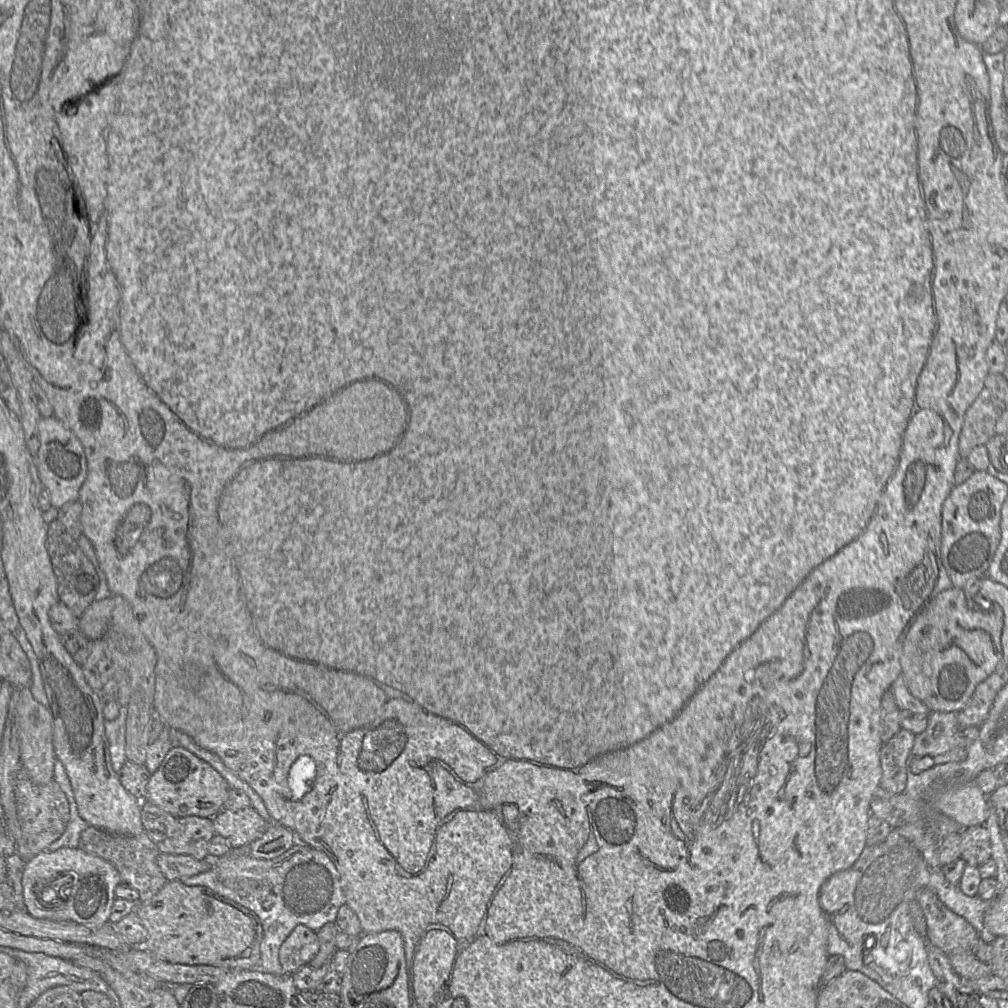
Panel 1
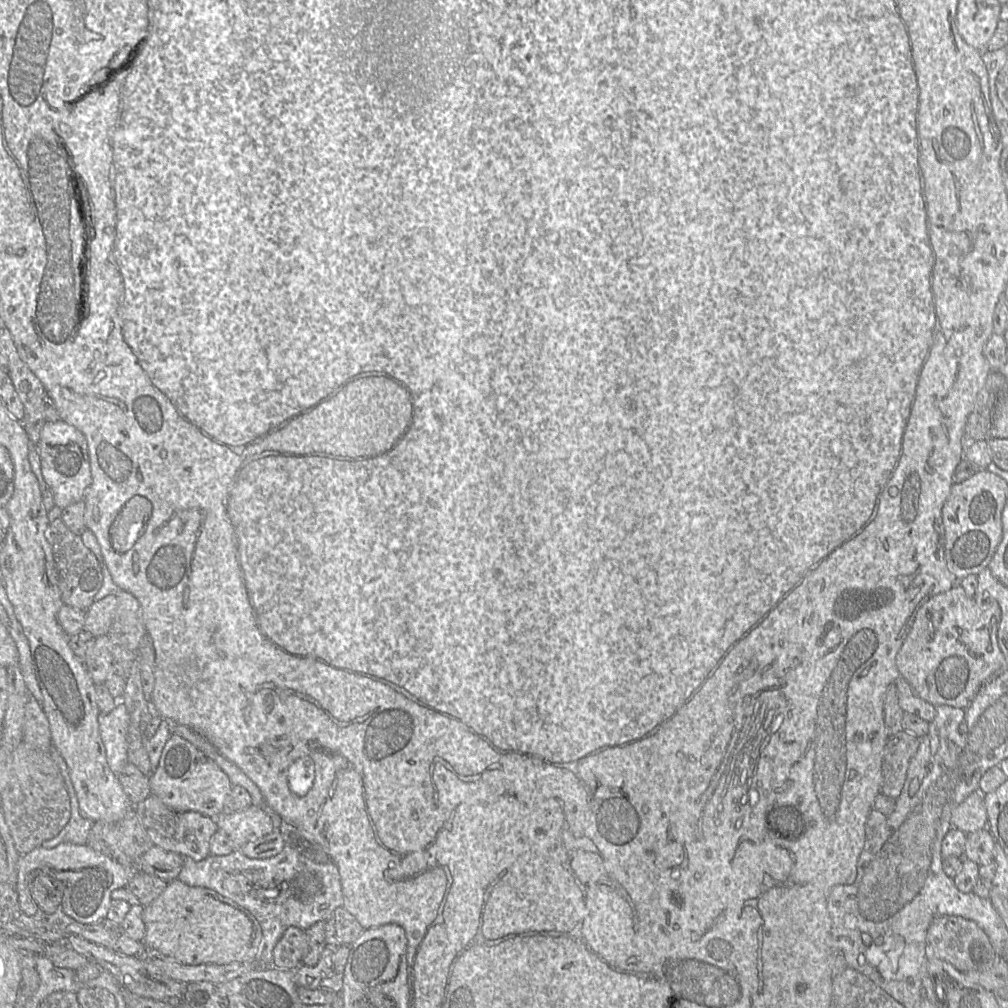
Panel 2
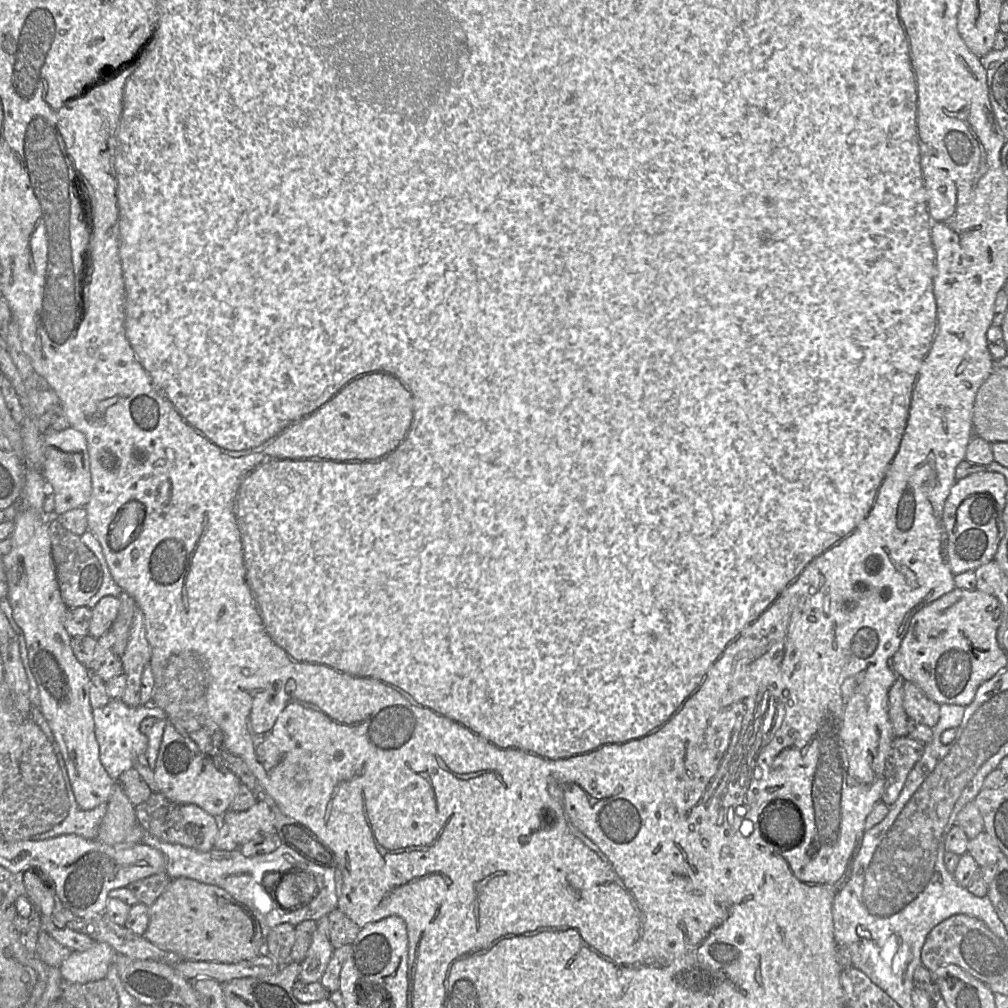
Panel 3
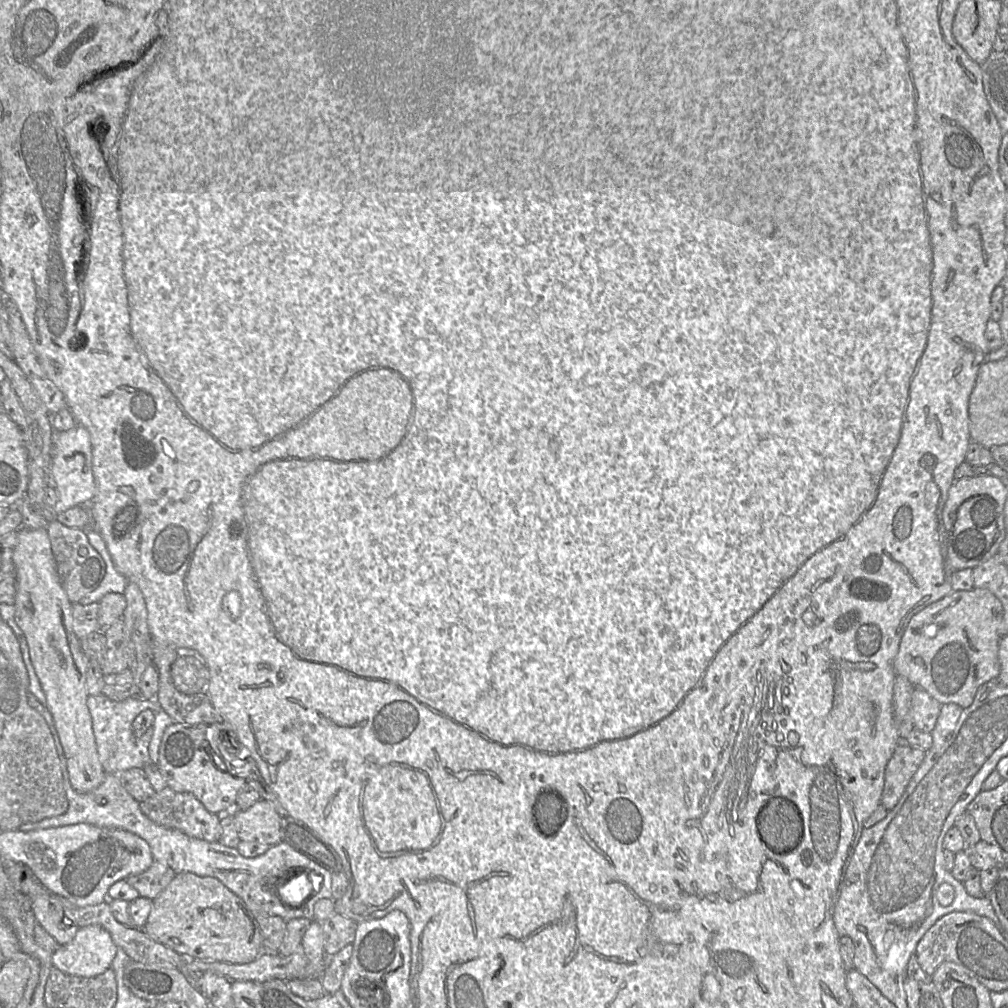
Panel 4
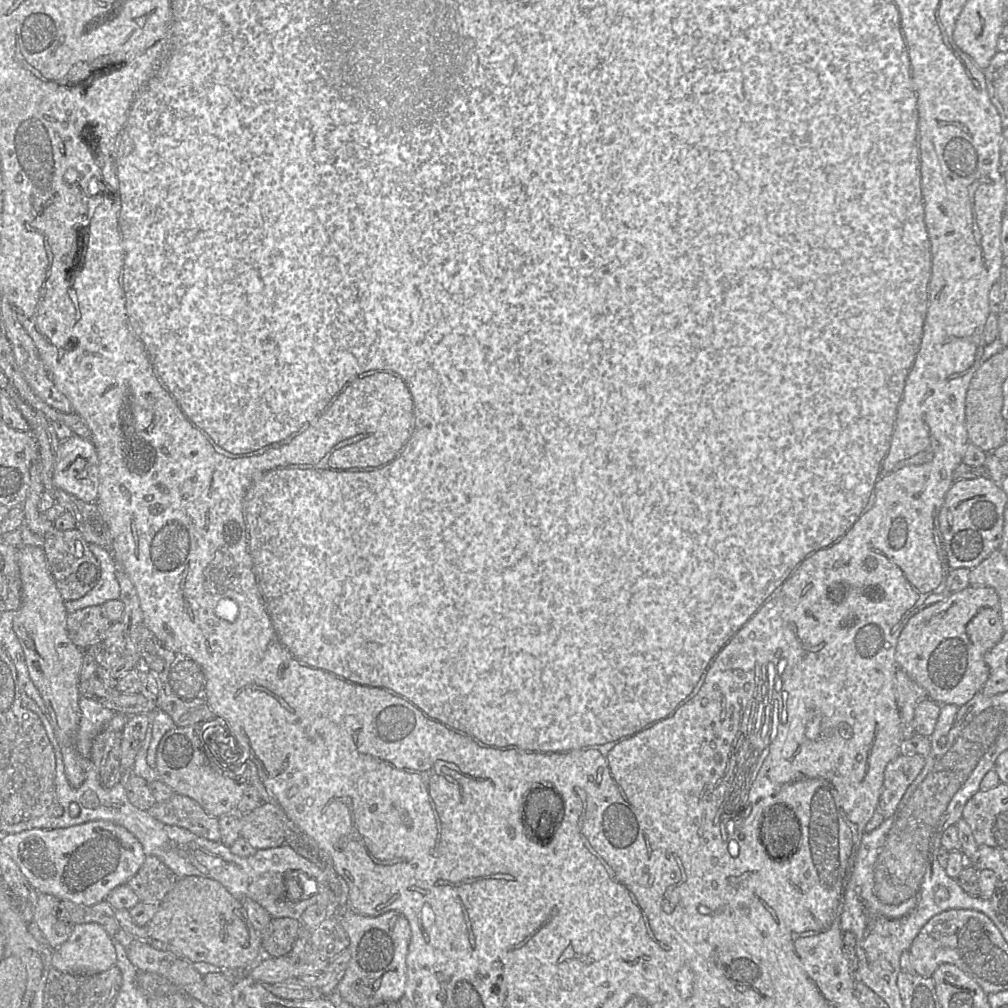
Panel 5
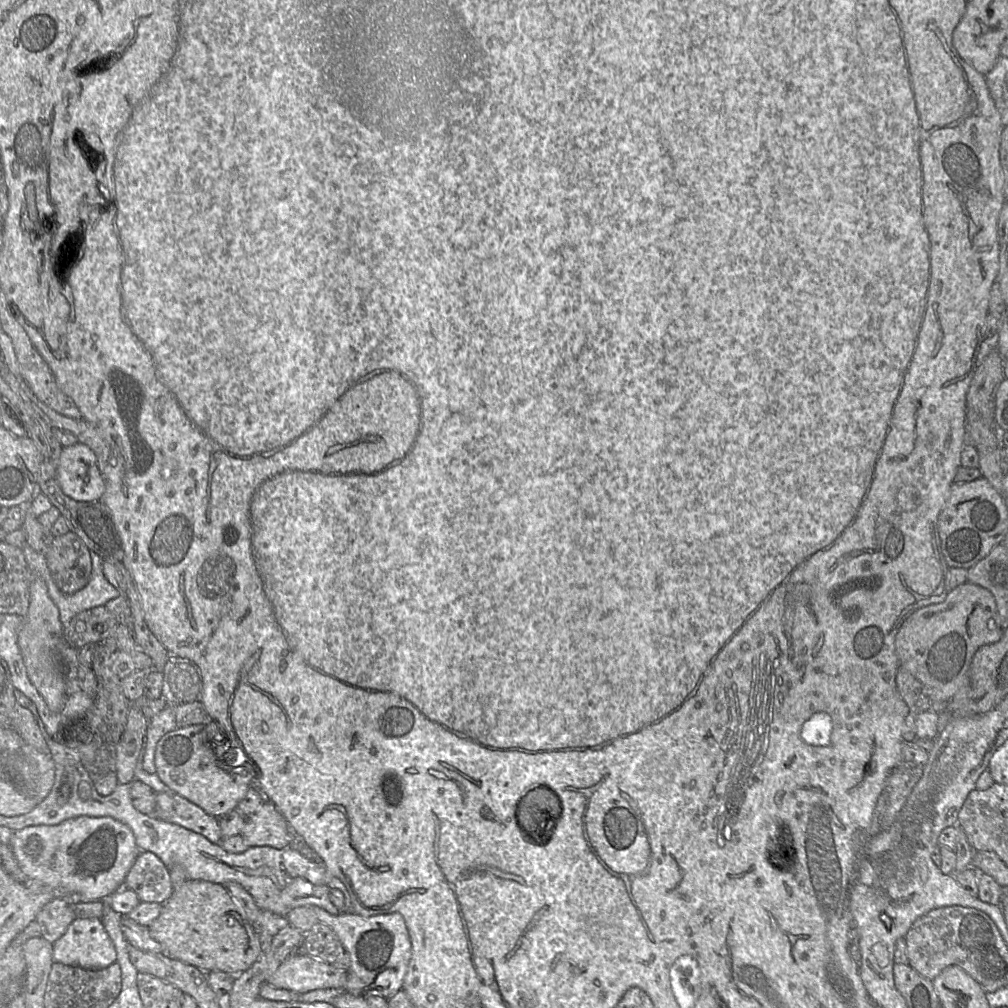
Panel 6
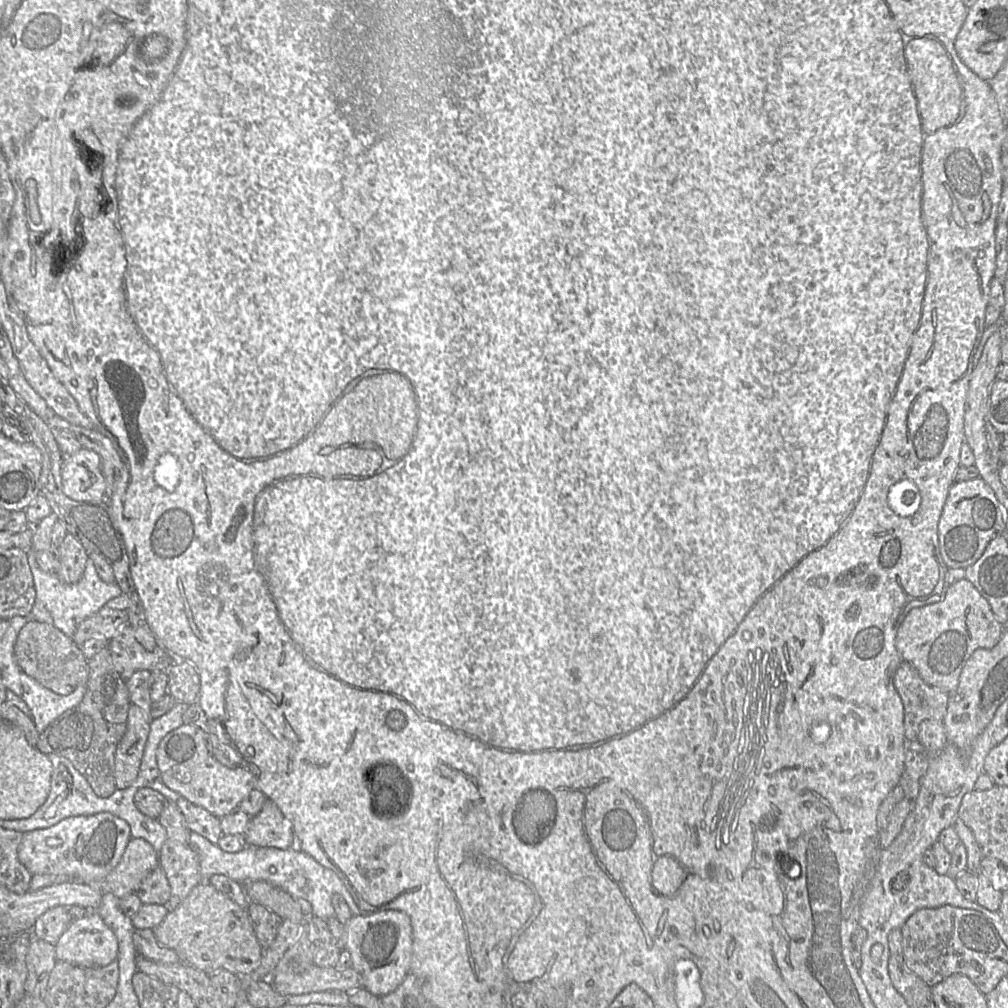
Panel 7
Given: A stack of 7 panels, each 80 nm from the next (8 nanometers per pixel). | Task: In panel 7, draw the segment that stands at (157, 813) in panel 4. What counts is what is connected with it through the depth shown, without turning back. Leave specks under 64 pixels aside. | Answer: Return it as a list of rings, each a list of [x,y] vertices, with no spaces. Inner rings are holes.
[[[183,797],[176,801],[186,827],[217,844],[219,838],[223,835],[220,827],[220,818],[214,816],[201,806],[195,805]]]

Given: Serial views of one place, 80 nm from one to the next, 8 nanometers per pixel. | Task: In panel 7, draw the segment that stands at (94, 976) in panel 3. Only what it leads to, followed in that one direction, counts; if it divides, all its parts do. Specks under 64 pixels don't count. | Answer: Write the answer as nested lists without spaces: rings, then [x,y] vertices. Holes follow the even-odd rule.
[[[97,911],[73,920],[54,946],[57,961],[85,968],[107,966],[118,955],[117,938]]]

